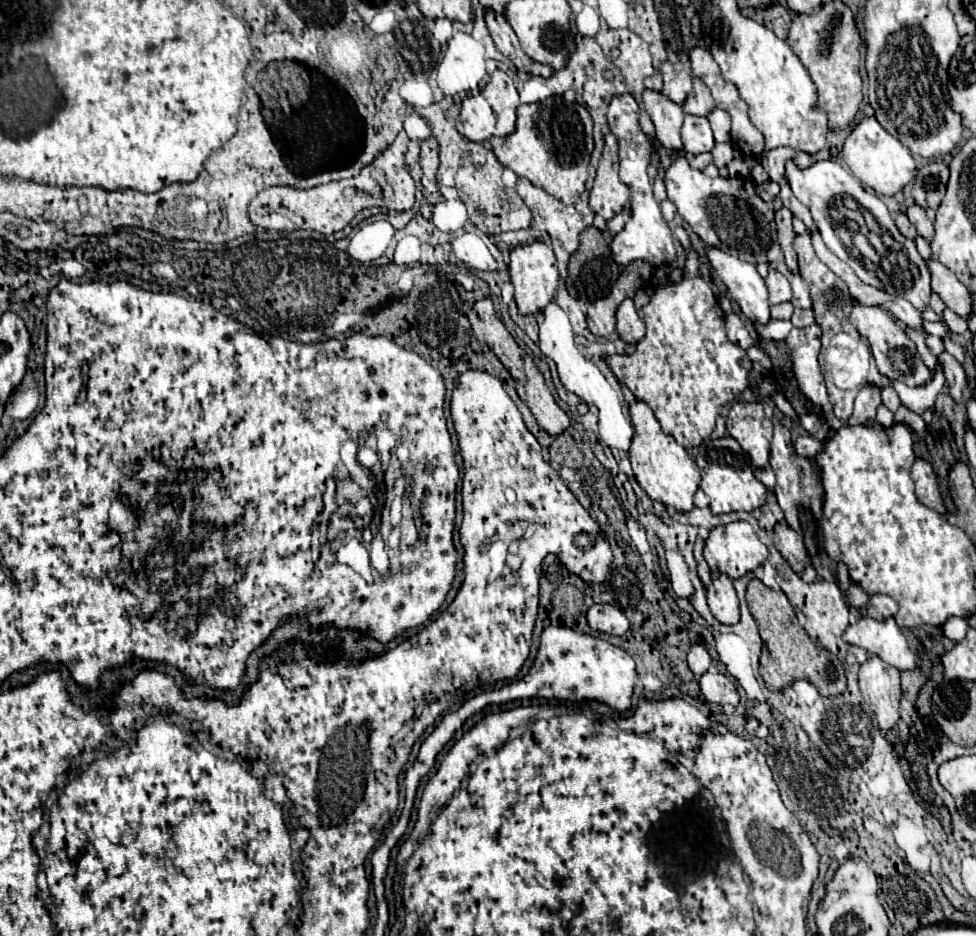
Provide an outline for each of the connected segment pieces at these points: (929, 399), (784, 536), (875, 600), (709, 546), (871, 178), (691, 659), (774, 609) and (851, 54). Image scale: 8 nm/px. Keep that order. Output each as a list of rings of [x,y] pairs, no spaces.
[[[938,371],[930,383],[920,385],[920,387],[908,387],[902,381],[892,381],[892,387],[896,389],[900,401],[904,407],[908,407],[910,411],[922,415],[928,409],[934,409],[934,401],[936,397],[942,393],[944,389],[944,377]]]
[[[786,521],[774,527],[774,545],[796,573],[802,573],[811,564],[803,538],[796,531],[792,531]]]
[[[872,595],[866,611],[858,611],[858,615],[868,615],[878,621],[886,621],[886,617],[896,617],[898,603],[886,595]]]
[[[738,521],[738,523],[730,523],[710,531],[710,537],[706,539],[706,547],[704,547],[704,559],[710,565],[710,571],[726,573],[730,579],[738,579],[738,577],[744,577],[746,573],[756,571],[760,565],[766,563],[768,547],[758,539],[750,523]]]
[[[864,117],[852,129],[842,147],[842,159],[864,185],[872,187],[878,195],[884,197],[896,195],[904,189],[904,185],[908,185],[916,177],[916,163],[910,151],[896,137],[892,137],[874,117]]]
[[[692,645],[690,653],[688,653],[688,665],[690,665],[690,669],[692,669],[692,673],[694,673],[696,677],[708,671],[710,661],[712,661],[712,659],[710,659],[710,655],[706,653],[704,645]]]
[[[752,579],[746,591],[748,607],[752,617],[760,627],[760,637],[764,639],[766,651],[760,659],[760,675],[770,691],[782,691],[798,679],[806,679],[824,697],[838,697],[846,691],[844,667],[836,655],[820,655],[820,649],[810,641],[804,627],[800,627],[794,607],[782,591],[774,591],[766,587],[760,579]]]
[[[842,1],[822,5],[814,15],[796,15],[790,27],[788,45],[808,69],[814,85],[818,87],[818,103],[828,115],[830,129],[844,129],[854,119],[862,103],[860,79],[860,35],[852,11]]]

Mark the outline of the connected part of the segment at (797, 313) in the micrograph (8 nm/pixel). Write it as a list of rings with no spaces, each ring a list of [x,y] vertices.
[[[796,307],[794,313],[792,313],[792,325],[794,327],[808,327],[814,323],[814,315],[812,315],[812,309],[802,309],[802,307]]]

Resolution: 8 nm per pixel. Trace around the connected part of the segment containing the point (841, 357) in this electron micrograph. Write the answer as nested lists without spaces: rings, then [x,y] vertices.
[[[838,333],[838,337],[834,337],[834,345],[824,345],[820,357],[822,357],[824,375],[830,373],[830,377],[826,379],[826,385],[828,385],[830,401],[834,403],[834,413],[836,413],[838,419],[846,421],[852,415],[854,397],[868,383],[870,385],[878,385],[878,387],[888,387],[890,385],[890,379],[882,377],[876,371],[876,367],[872,363],[874,359],[872,359],[872,353],[870,353],[870,345],[862,337],[846,337],[846,333]]]

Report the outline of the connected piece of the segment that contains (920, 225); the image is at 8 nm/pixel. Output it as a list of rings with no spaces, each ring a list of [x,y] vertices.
[[[912,205],[906,209],[906,215],[908,215],[910,223],[918,229],[918,235],[922,235],[926,241],[930,241],[934,235],[934,227],[932,227],[932,221],[926,217],[926,211],[920,205]]]

